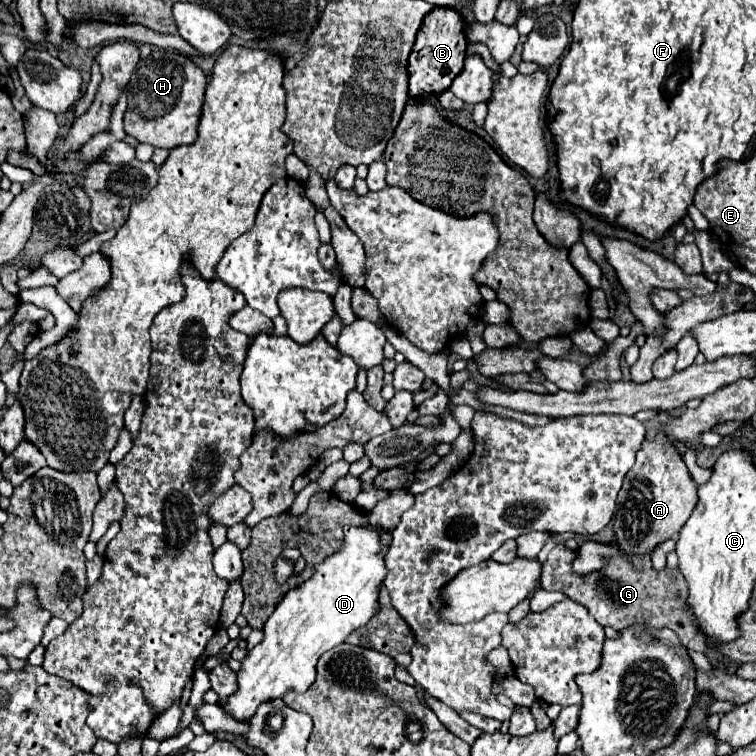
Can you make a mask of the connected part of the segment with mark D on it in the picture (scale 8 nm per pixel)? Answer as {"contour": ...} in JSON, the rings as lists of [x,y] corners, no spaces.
{"contour":[[[394,490],[386,500],[378,502],[378,506],[372,512],[366,514],[370,526],[366,526],[366,528],[346,526],[344,528],[344,546],[342,546],[342,550],[328,556],[322,564],[316,566],[316,572],[314,572],[314,576],[310,580],[306,580],[302,586],[298,586],[298,588],[294,588],[294,590],[290,590],[286,594],[286,598],[278,604],[274,614],[264,624],[262,642],[256,648],[248,650],[246,658],[242,660],[242,666],[236,672],[236,684],[238,684],[236,692],[226,702],[218,700],[218,706],[222,706],[222,710],[228,716],[232,716],[234,720],[240,720],[240,722],[248,722],[254,716],[254,712],[258,710],[260,704],[276,700],[276,698],[284,698],[288,690],[294,690],[298,694],[306,692],[312,686],[312,682],[316,680],[316,662],[318,662],[318,658],[324,652],[328,652],[330,648],[342,644],[350,632],[364,626],[378,612],[378,584],[382,584],[382,580],[386,576],[384,554],[386,554],[388,546],[380,544],[376,528],[382,526],[384,530],[392,532],[398,526],[402,512],[406,512],[412,504],[414,504],[412,494],[408,494],[406,490]]]}

